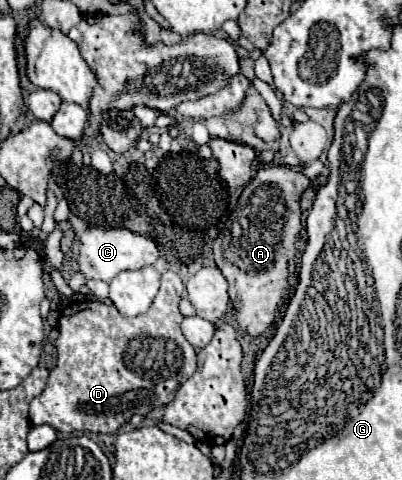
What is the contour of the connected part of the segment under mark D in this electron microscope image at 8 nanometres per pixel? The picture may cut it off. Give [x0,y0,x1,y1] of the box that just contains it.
[30,271,196,433]

